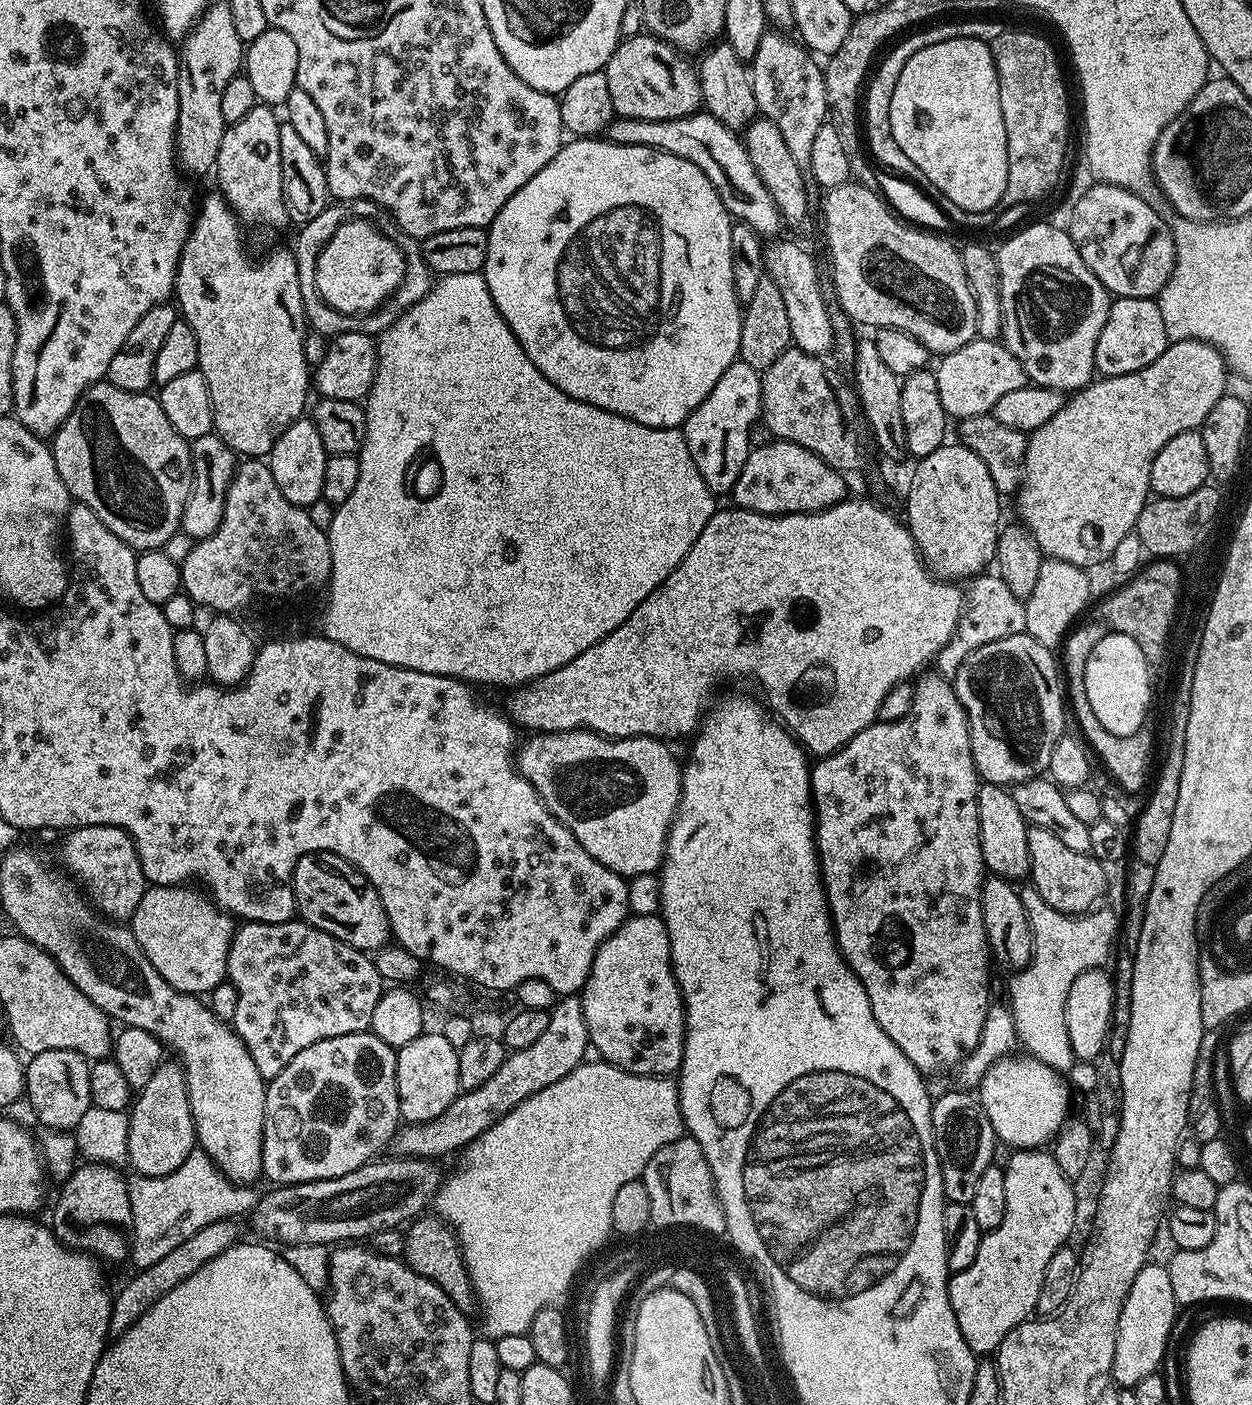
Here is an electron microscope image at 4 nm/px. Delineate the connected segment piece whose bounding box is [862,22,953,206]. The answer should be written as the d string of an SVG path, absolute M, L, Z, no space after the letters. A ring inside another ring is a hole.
M936 22L931 26L925 27L923 30L916 30L911 34L905 35L903 39L896 42L901 42L901 44L893 43L891 47L887 49L887 52L889 51L888 57L886 57L881 64L879 61L879 63L875 65L874 71L871 73L870 79L867 81L866 87L862 92L862 128L866 133L866 148L870 156L873 156L878 163L885 164L883 167L891 170L893 173L903 174L908 178L914 177L914 183L917 187L923 189L923 192L928 195L934 203L944 206L948 204L946 194L942 194L942 190L938 190L938 186L929 184L926 174L917 172L914 162L910 162L910 158L906 158L906 154L902 154L902 150L898 150L898 142L894 142L892 133L888 131L888 123L890 122L890 98L894 98L894 85L898 82L898 74L902 74L902 66L906 66L906 62L910 62L910 58L914 58L914 54L918 54L918 50L922 50L922 46L934 46L934 42L949 40L952 36L953 25L948 22L947 24L940 23L944 22Z

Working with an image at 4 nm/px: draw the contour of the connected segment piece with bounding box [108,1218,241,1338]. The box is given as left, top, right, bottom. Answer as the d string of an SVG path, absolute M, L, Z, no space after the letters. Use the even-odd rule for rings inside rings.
M232 1218L210 1222L210 1226L198 1230L198 1234L190 1234L190 1238L186 1238L186 1242L174 1246L174 1250L170 1250L170 1254L158 1258L158 1262L154 1262L154 1266L146 1266L133 1271L133 1276L120 1289L115 1289L112 1297L109 1337L115 1338L121 1336L126 1330L130 1330L130 1326L134 1326L134 1322L138 1322L138 1318L142 1318L142 1314L146 1314L146 1310L150 1310L150 1306L154 1306L154 1302L158 1302L158 1298L170 1294L170 1290L174 1290L174 1286L186 1282L186 1278L190 1278L190 1274L198 1274L198 1270L202 1270L202 1266L206 1266L206 1262L218 1258L218 1254L222 1254L237 1243L241 1236L240 1228L236 1224L239 1223Z

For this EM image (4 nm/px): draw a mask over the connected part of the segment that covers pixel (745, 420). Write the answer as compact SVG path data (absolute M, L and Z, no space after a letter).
M737 358L726 374L718 378L714 390L710 390L704 401L684 419L682 431L686 446L690 446L690 458L694 458L702 482L706 482L714 494L731 493L734 482L738 482L738 474L742 474L742 466L750 451L750 428L760 416L761 375L754 366Z

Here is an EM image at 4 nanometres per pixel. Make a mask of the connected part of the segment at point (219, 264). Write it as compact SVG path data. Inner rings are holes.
M213 194L208 196L200 204L200 212L195 213L192 230L188 233L188 240L178 262L176 271L176 291L174 293L175 303L178 305L179 315L194 330L194 338L198 338L198 370L206 378L206 386L210 390L210 402L212 403L212 427L215 435L226 442L233 452L244 458L264 458L271 452L274 442L282 435L294 421L305 415L304 403L308 400L308 388L310 392L310 369L306 362L306 354L303 353L304 334L306 321L304 319L304 307L302 306L302 290L298 286L298 266L292 253L292 248L276 248L273 252L265 254L261 260L251 260L248 252L244 249L244 236L242 225L236 219L236 213L232 207L225 202L223 196Z

